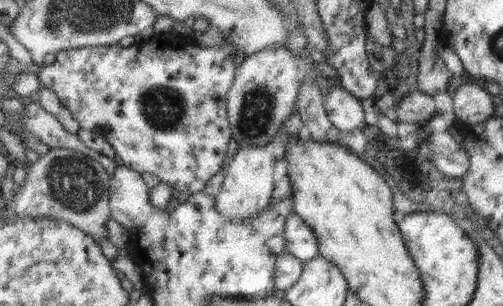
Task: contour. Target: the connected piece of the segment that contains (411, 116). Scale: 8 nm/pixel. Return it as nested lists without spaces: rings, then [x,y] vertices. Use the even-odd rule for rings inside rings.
[[[420,90],[410,93],[396,107],[397,122],[422,123],[427,122],[435,114],[434,98]]]

